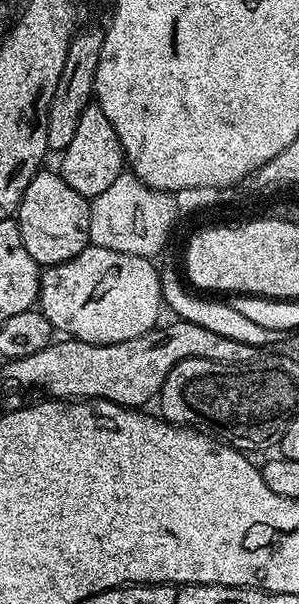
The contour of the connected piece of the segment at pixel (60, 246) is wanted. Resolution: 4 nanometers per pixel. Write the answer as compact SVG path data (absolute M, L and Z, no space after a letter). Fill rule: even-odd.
M40 171L25 187L25 195L17 210L17 220L21 239L25 242L25 251L41 267L60 265L73 259L81 250L87 248L91 232L91 201L77 195L69 183L65 183L62 173Z

